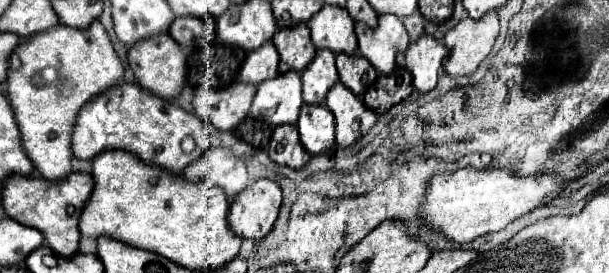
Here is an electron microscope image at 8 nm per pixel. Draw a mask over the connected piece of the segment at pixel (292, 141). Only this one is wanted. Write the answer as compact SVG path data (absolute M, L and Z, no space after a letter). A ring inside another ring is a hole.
M276 128L268 146L268 154L272 162L292 170L300 170L310 162L310 154L304 152L296 128Z

